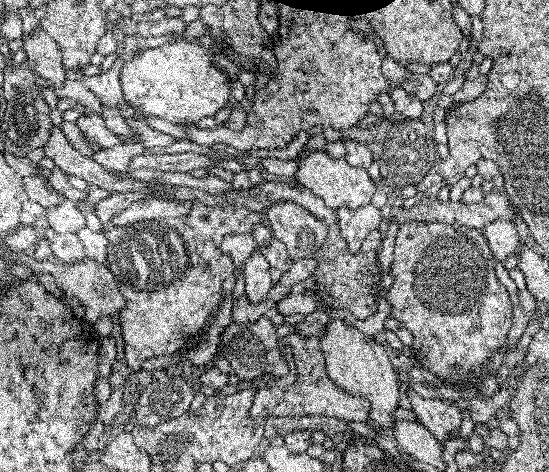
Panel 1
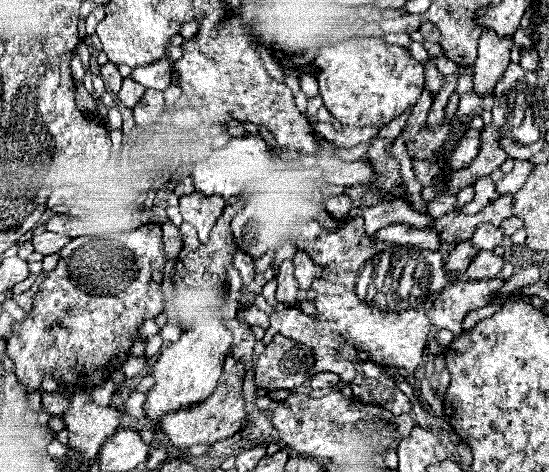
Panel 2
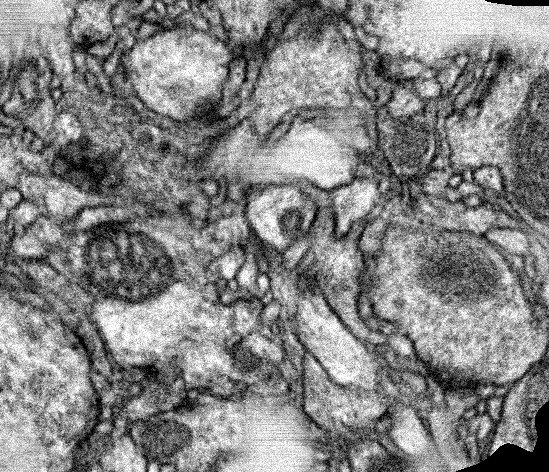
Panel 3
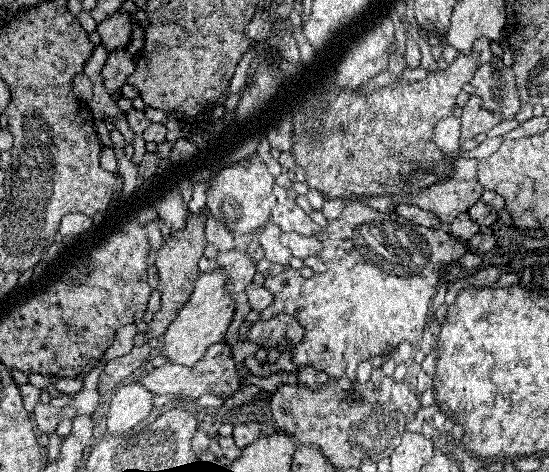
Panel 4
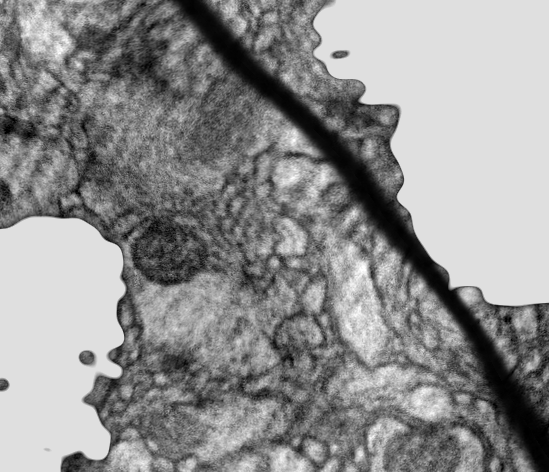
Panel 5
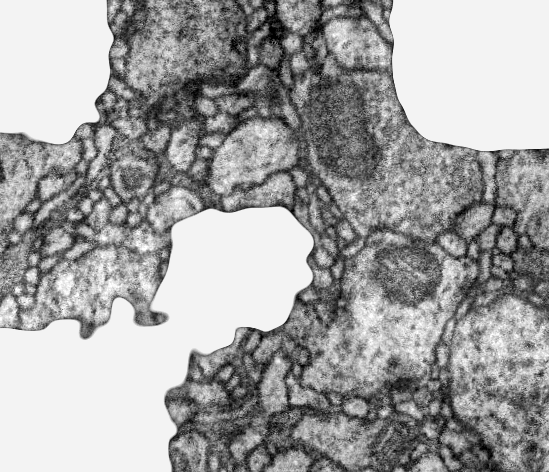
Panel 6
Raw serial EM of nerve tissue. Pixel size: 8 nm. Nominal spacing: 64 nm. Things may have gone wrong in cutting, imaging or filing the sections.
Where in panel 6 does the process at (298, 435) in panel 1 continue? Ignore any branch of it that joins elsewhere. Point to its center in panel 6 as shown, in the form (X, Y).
(258, 459)

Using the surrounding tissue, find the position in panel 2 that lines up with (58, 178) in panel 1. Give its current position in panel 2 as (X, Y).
(486, 190)

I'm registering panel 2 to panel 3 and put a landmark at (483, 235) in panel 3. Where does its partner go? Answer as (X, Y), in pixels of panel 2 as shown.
(75, 238)

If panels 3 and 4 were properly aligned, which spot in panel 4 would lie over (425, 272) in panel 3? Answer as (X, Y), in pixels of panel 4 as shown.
(102, 265)

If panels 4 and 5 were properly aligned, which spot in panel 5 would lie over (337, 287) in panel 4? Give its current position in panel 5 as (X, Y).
(242, 293)

